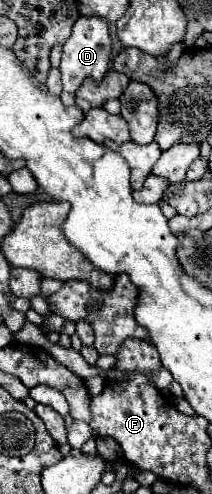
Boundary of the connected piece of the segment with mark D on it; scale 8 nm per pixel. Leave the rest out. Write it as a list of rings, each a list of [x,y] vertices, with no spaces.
[[[81,16],[75,22],[69,40],[63,44],[63,56],[59,68],[63,82],[63,92],[61,92],[63,104],[67,106],[75,104],[75,90],[81,86],[85,78],[93,78],[95,82],[103,80],[105,72],[109,70],[109,64],[111,64],[111,36],[107,28],[107,20],[97,16]]]

